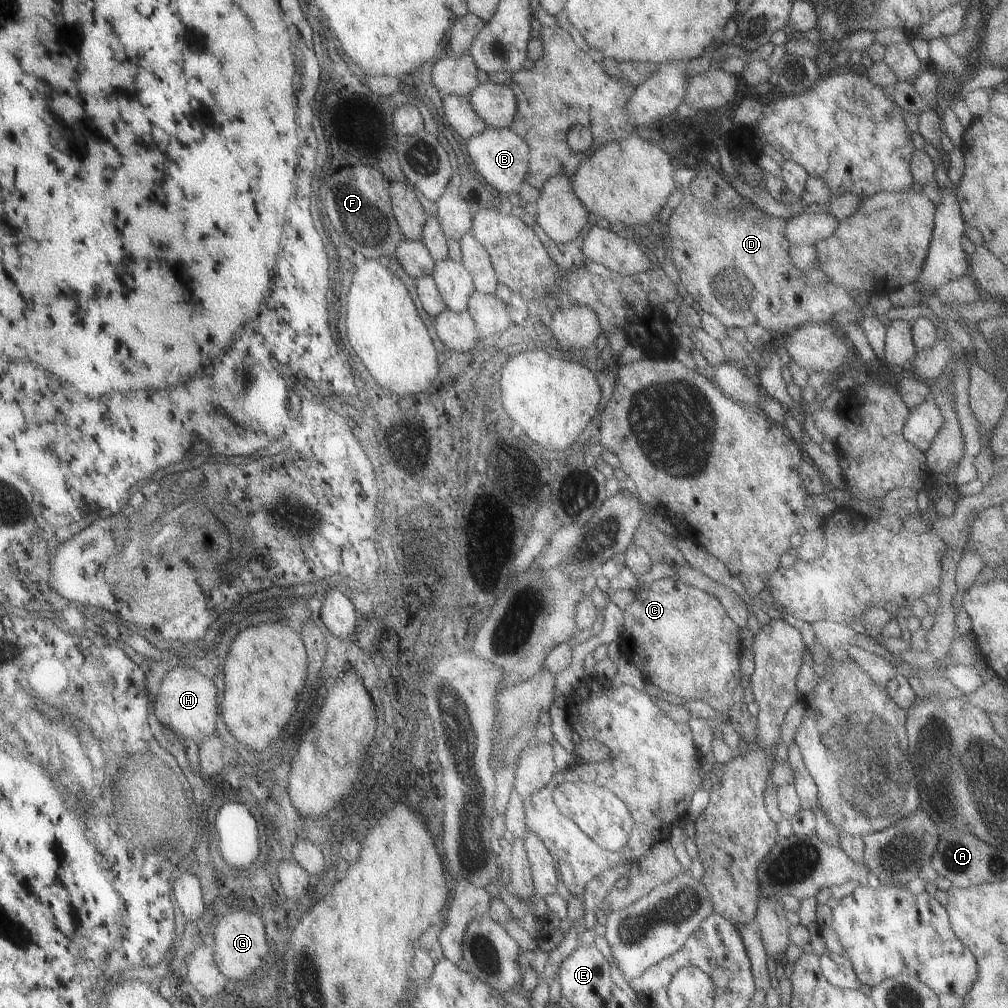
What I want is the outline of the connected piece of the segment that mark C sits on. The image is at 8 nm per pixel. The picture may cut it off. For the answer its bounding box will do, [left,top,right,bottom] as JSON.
[618,574,743,713]

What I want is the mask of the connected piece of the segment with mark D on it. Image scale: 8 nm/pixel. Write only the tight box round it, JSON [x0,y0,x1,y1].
[666,162,847,336]

